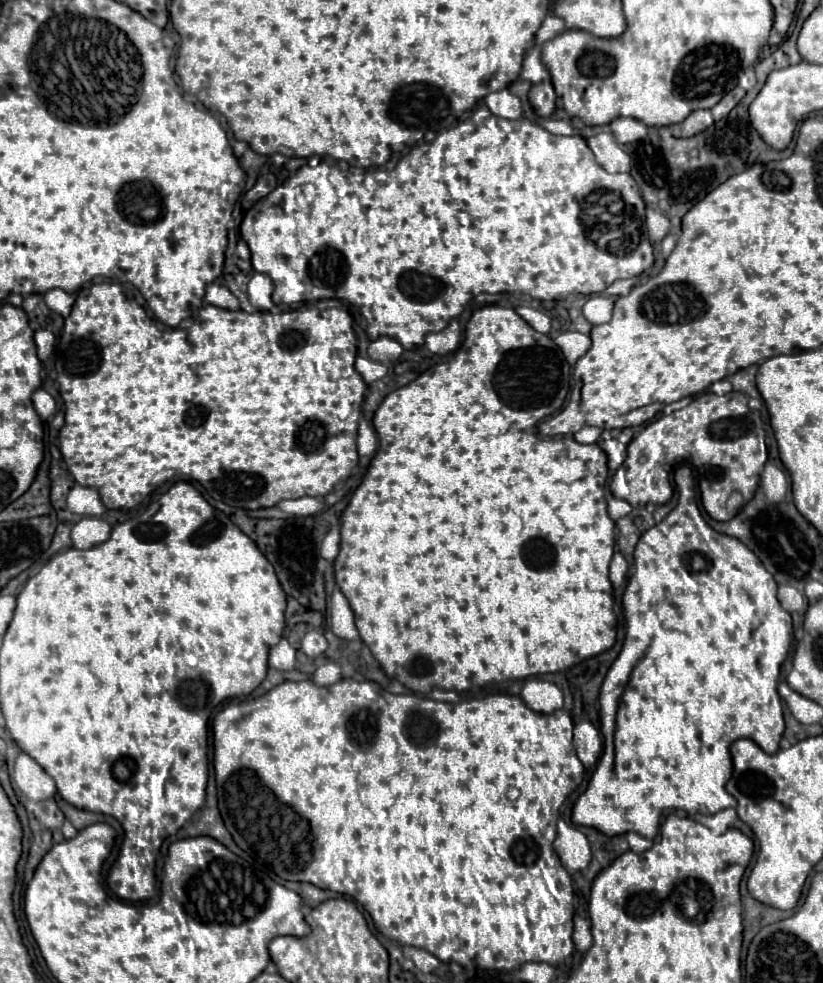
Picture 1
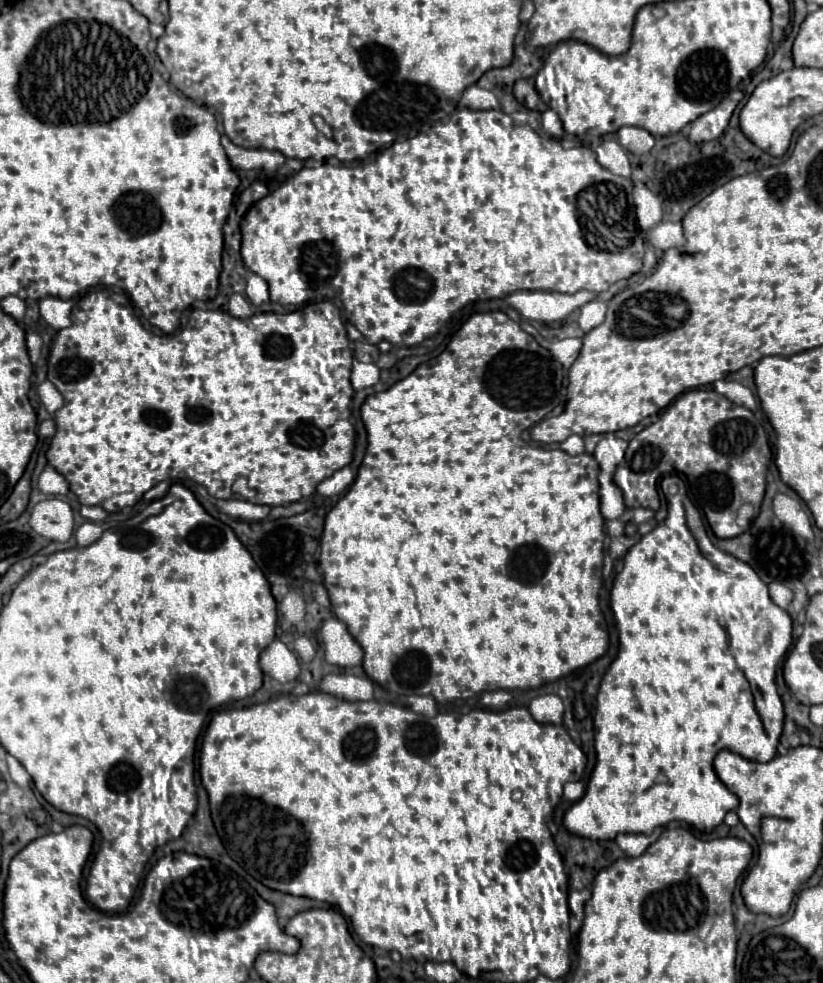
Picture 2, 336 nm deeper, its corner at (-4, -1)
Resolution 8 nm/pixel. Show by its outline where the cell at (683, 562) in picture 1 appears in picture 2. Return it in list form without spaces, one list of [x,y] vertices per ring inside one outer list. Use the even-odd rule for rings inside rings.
[[[669,474],[661,482],[661,490],[669,504],[669,514],[664,522],[653,532],[645,534],[635,546],[629,548],[625,556],[623,570],[615,576],[611,588],[611,610],[615,614],[617,630],[619,630],[619,652],[611,662],[607,674],[601,680],[597,694],[597,714],[595,714],[595,752],[597,764],[589,778],[587,790],[583,798],[579,798],[563,816],[563,824],[571,834],[591,838],[591,840],[613,840],[621,832],[639,832],[651,834],[657,826],[665,826],[667,822],[687,822],[699,832],[711,832],[719,826],[729,810],[739,806],[739,798],[731,794],[725,784],[717,778],[713,770],[713,758],[719,750],[731,750],[753,762],[769,762],[777,753],[777,744],[783,731],[784,707],[778,694],[777,681],[782,678],[783,662],[791,646],[791,617],[783,608],[773,604],[767,592],[767,584],[755,574],[755,570],[737,560],[735,556],[715,548],[707,538],[703,516],[697,506],[691,504],[685,492],[685,484],[679,476]]]

